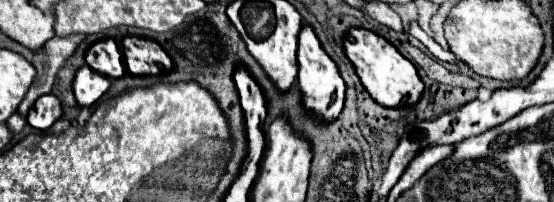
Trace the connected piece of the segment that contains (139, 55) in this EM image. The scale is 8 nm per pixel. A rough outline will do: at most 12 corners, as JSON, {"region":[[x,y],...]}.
{"region":[[127,36],[133,76],[167,74],[173,60],[153,40]]}

